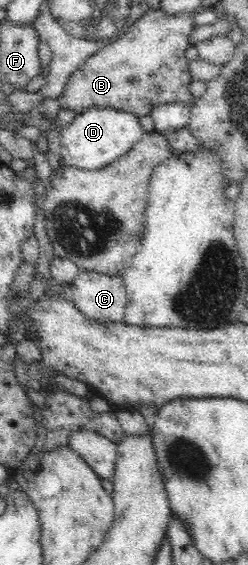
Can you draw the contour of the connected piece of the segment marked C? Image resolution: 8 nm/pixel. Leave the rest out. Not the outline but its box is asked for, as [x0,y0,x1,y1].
[68,270,126,322]

